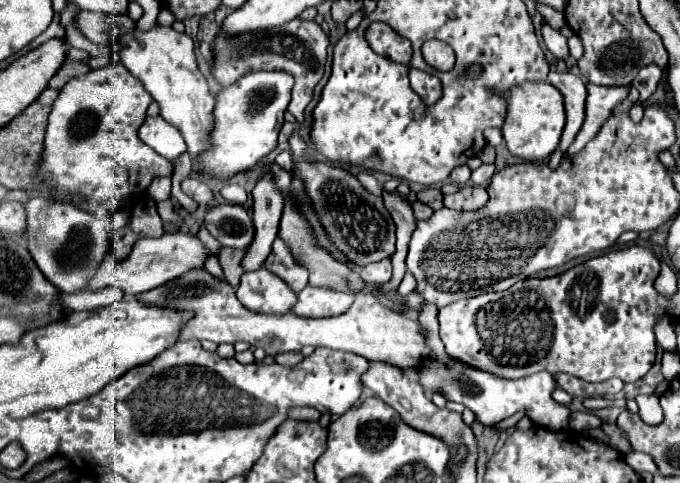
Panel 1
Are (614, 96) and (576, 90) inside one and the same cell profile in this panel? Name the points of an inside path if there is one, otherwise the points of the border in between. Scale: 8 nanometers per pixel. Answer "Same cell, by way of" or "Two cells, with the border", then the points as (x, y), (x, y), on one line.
Two cells, with the border (567, 153), (567, 149), (576, 139), (577, 133), (584, 123), (584, 108), (587, 98), (586, 82)

